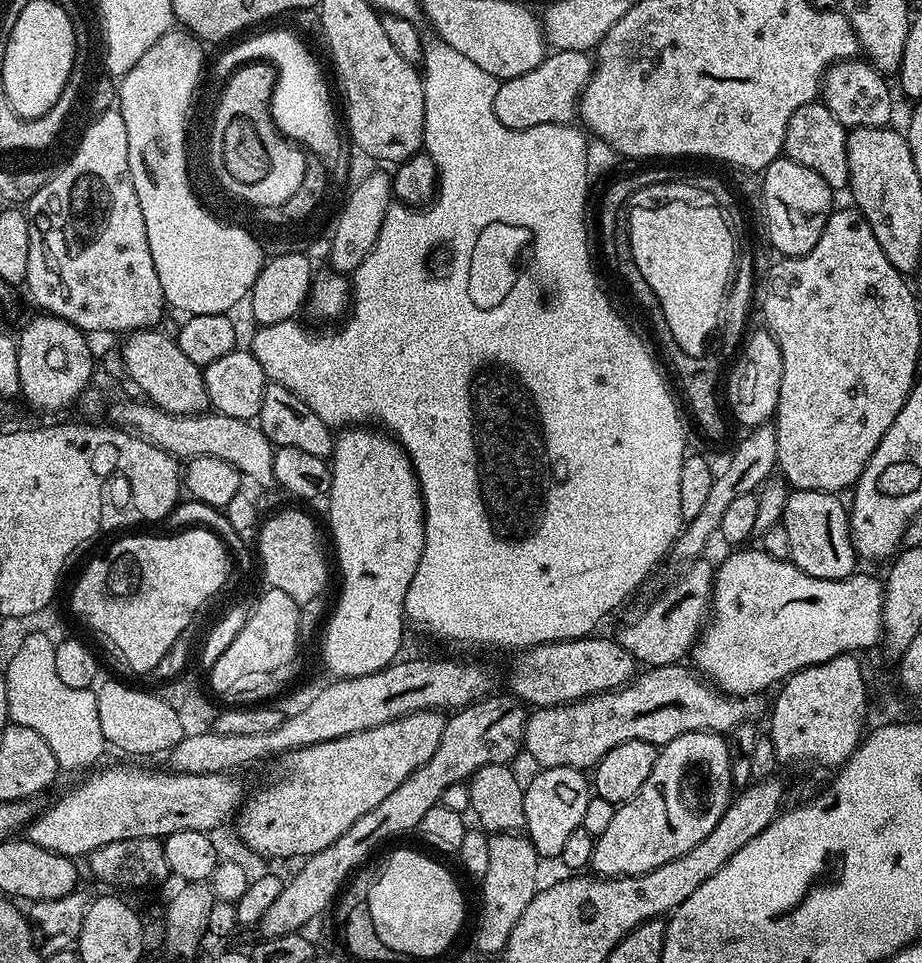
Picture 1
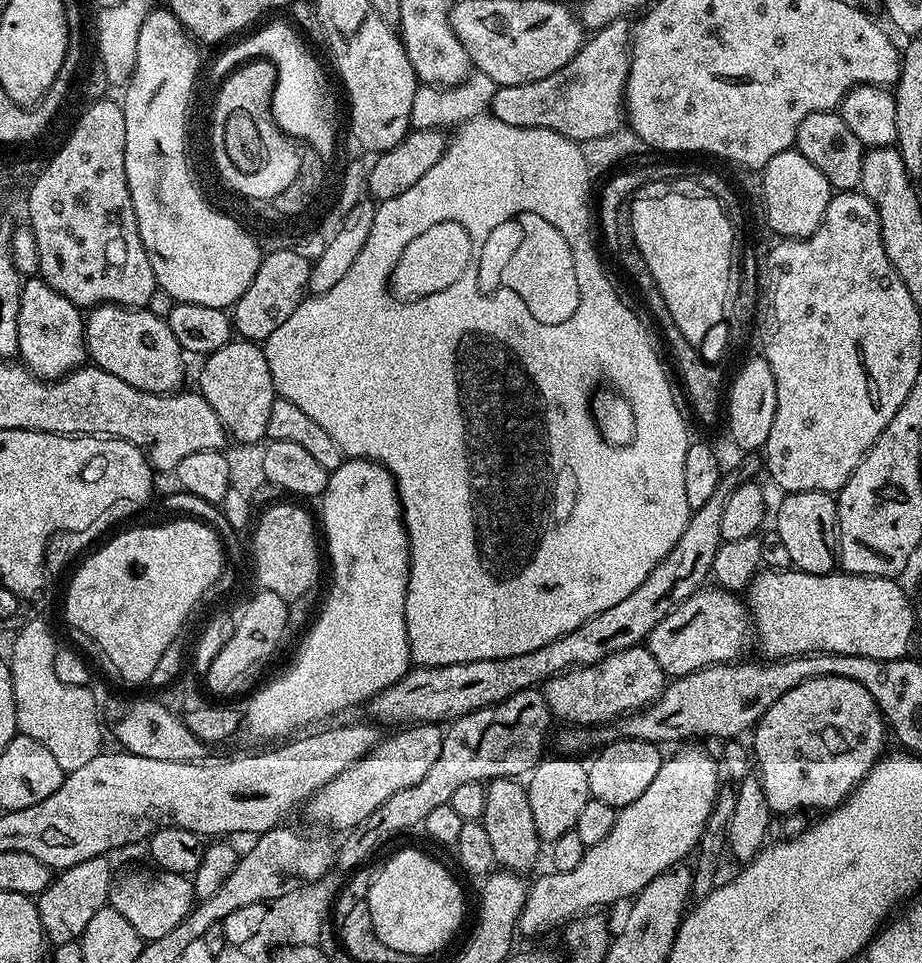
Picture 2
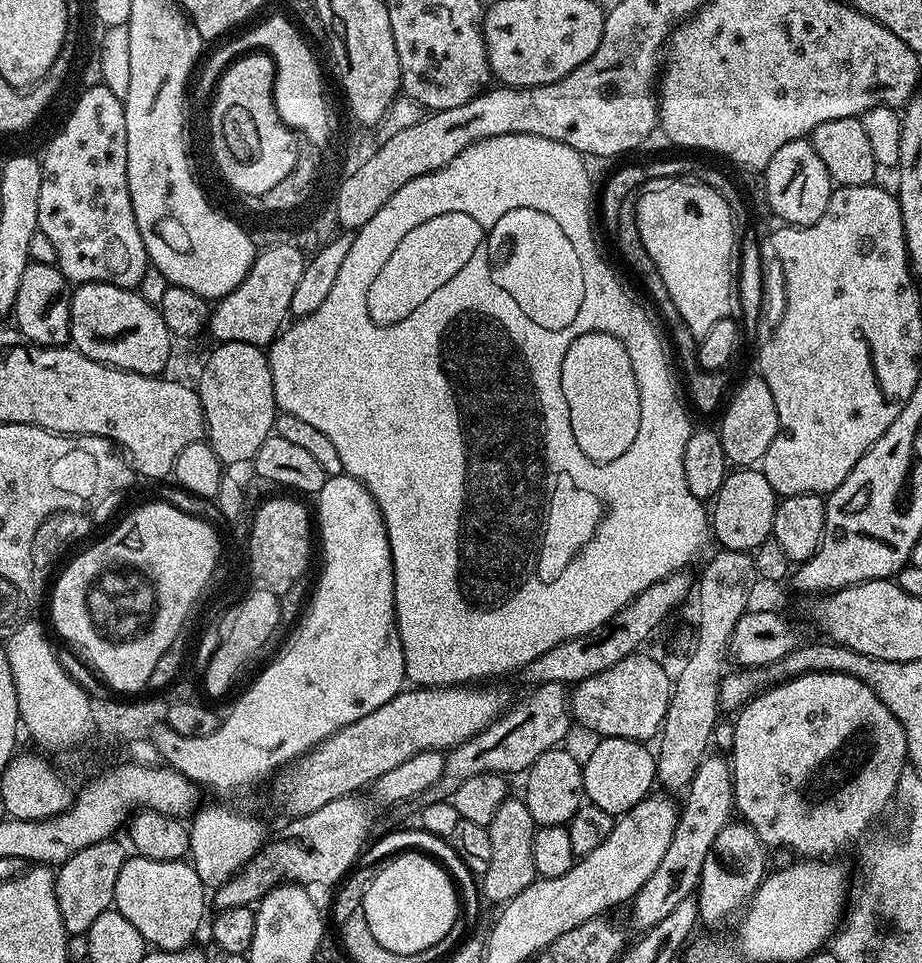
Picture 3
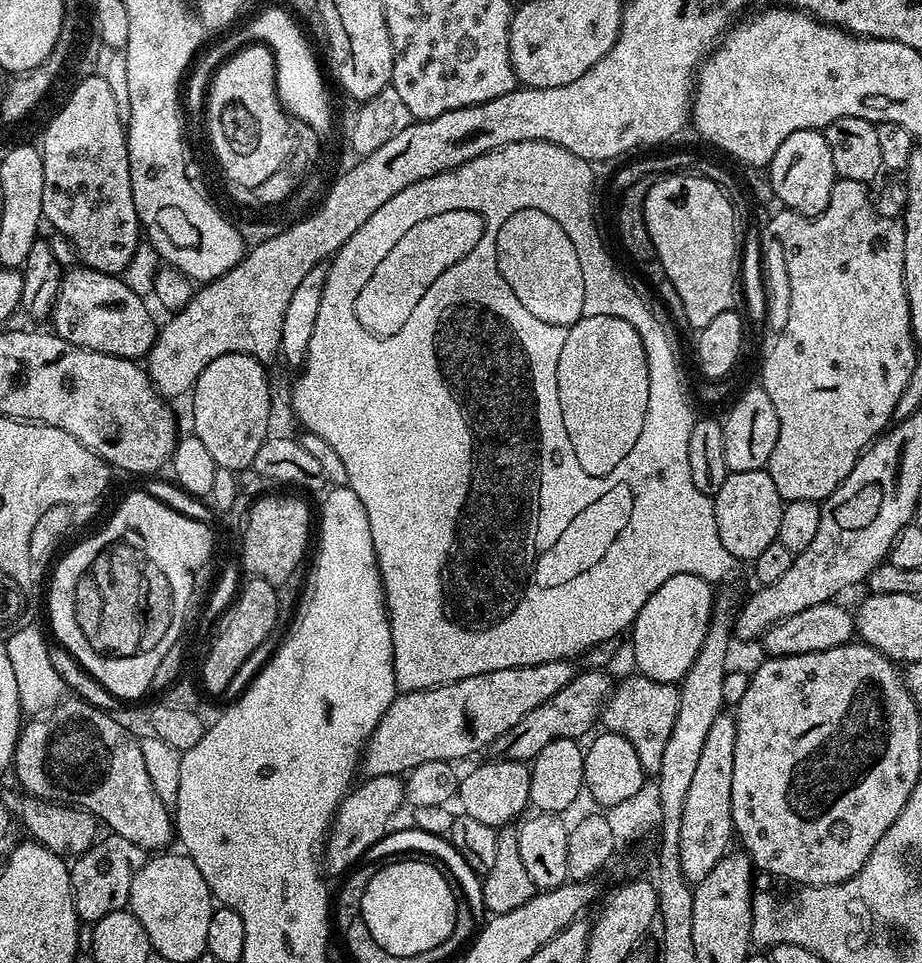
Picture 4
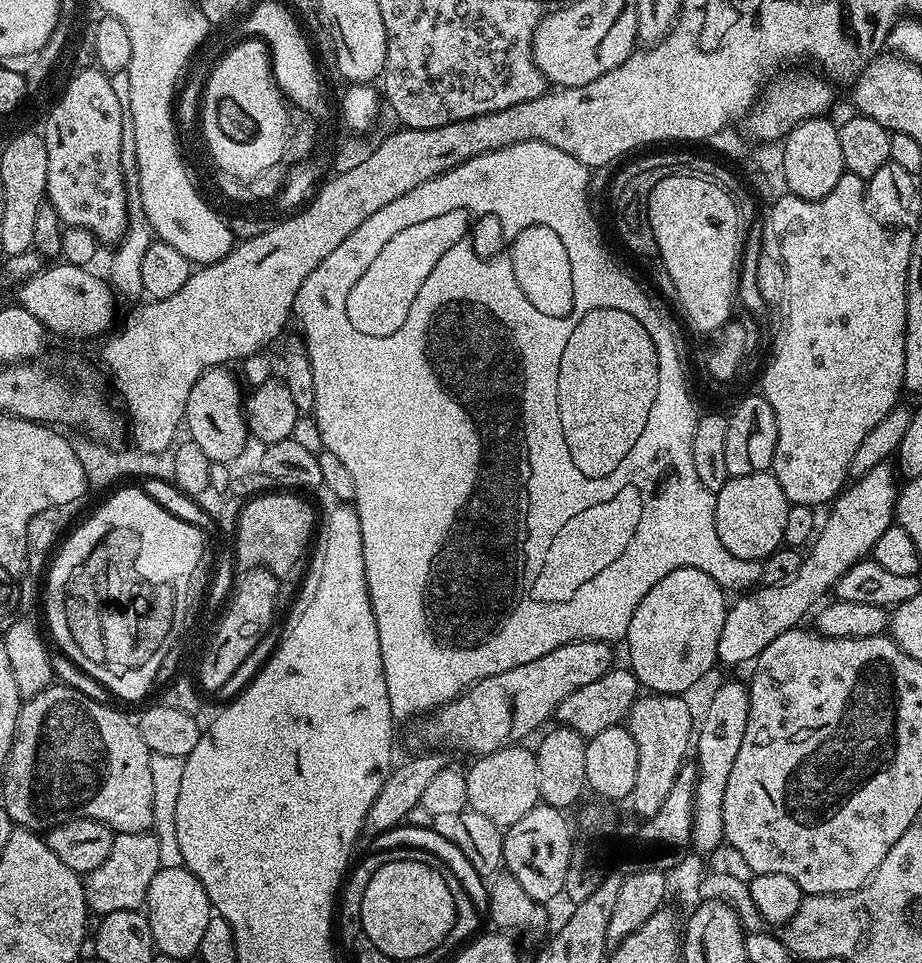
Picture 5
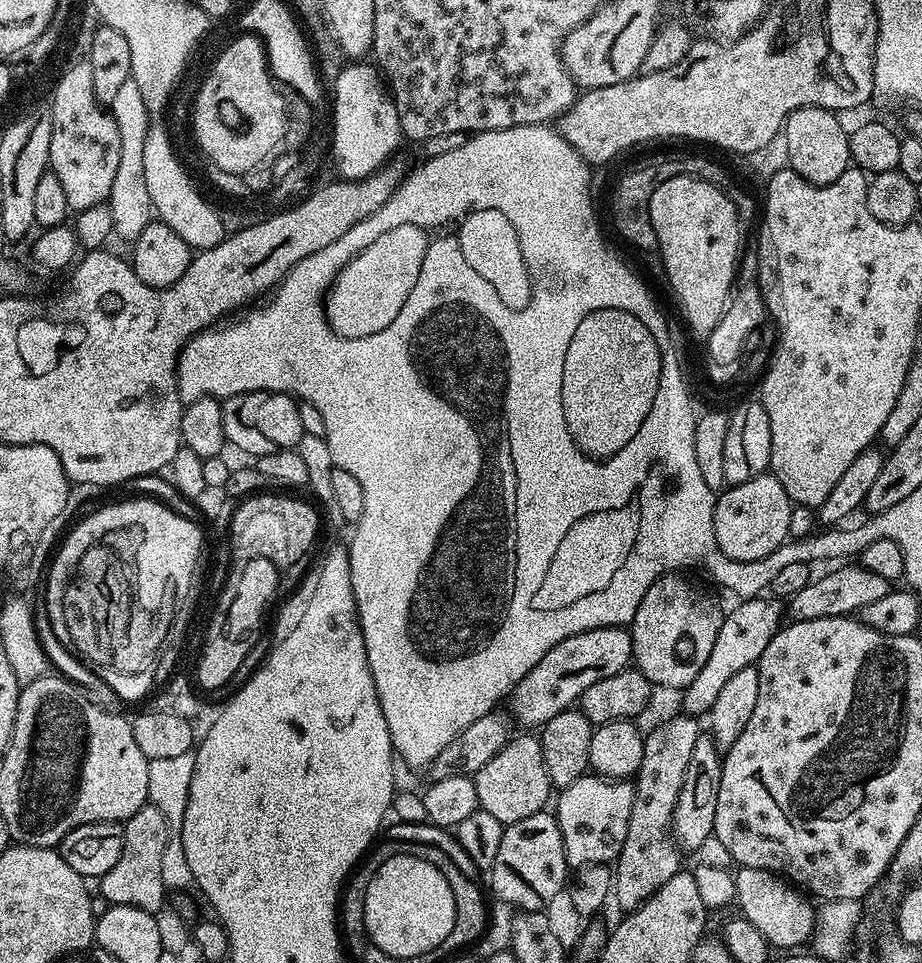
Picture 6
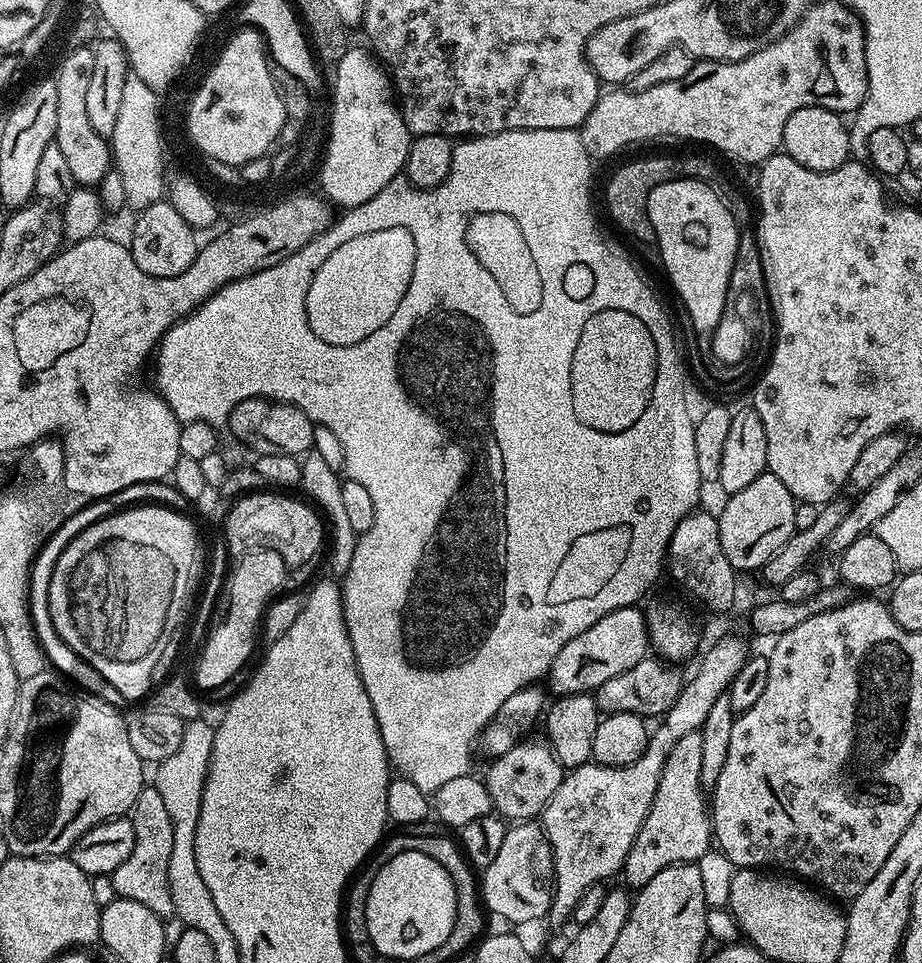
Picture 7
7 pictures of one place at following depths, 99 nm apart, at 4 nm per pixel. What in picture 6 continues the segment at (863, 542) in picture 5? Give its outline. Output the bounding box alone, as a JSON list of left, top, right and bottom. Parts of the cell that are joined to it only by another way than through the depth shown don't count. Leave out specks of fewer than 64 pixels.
[683,598,782,717]

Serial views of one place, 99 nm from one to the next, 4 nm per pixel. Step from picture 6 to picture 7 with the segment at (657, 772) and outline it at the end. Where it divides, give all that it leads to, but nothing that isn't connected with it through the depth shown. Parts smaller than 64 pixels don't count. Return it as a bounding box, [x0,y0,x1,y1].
[622,731,714,890]

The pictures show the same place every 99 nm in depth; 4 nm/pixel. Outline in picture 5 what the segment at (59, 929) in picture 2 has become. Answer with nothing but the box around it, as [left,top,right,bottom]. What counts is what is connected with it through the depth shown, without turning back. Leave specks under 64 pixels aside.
[83,831,160,917]

